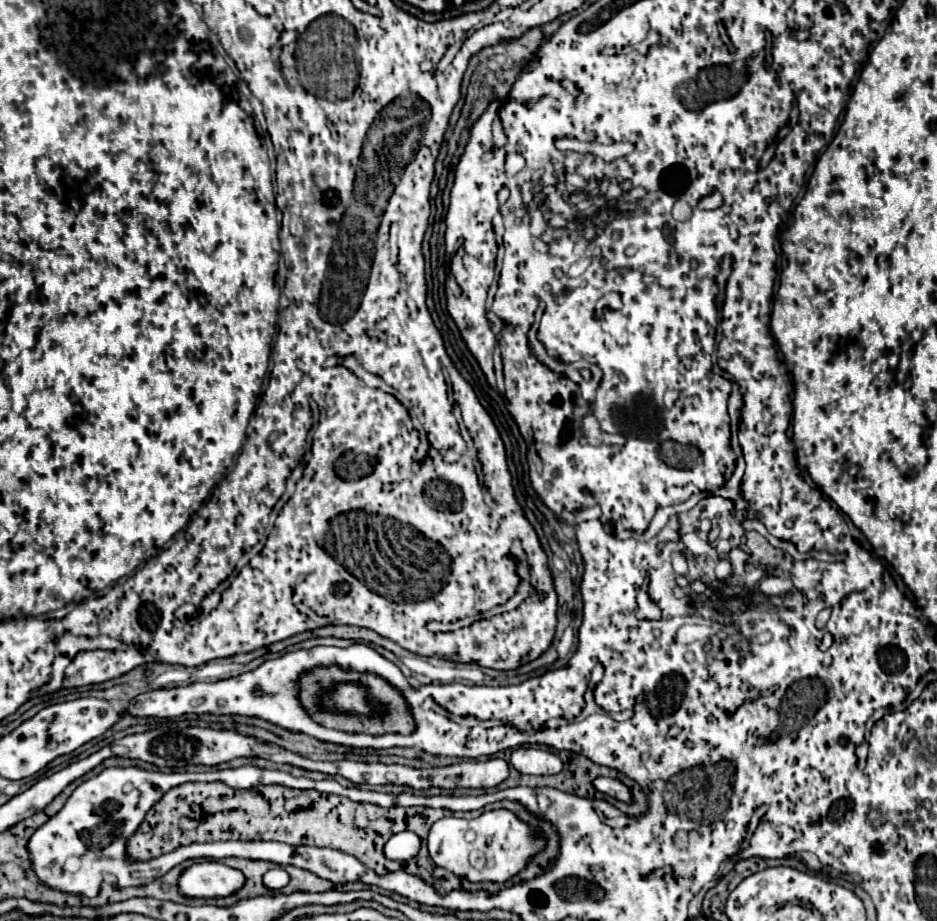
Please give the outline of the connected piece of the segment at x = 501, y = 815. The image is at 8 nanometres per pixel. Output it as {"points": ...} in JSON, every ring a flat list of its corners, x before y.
{"points":[[495,809,485,811,477,819,459,819,459,817,443,817,433,823,427,837,427,847,431,859,437,859,437,865,467,879,467,881,495,881,503,883,511,879,515,873,519,873,531,855,535,855,539,849,543,849,543,839,537,837,521,819,517,819,507,809]]}

